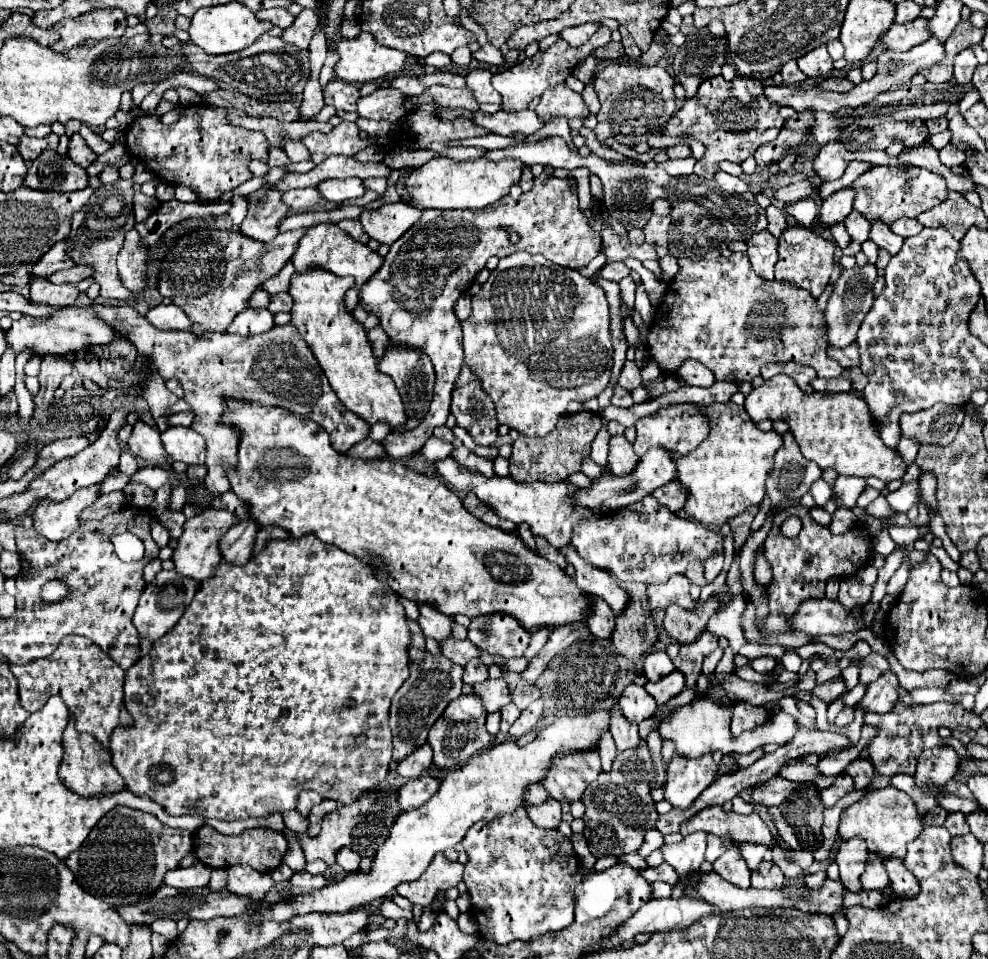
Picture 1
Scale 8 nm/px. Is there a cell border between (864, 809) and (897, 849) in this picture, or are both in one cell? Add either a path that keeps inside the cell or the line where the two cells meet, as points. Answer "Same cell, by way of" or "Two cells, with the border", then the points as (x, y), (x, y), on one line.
Same cell, by way of (875, 834)

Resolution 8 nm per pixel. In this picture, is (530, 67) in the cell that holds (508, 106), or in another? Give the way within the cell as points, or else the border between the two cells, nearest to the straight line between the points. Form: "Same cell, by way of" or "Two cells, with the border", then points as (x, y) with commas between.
Same cell, by way of (520, 87)

